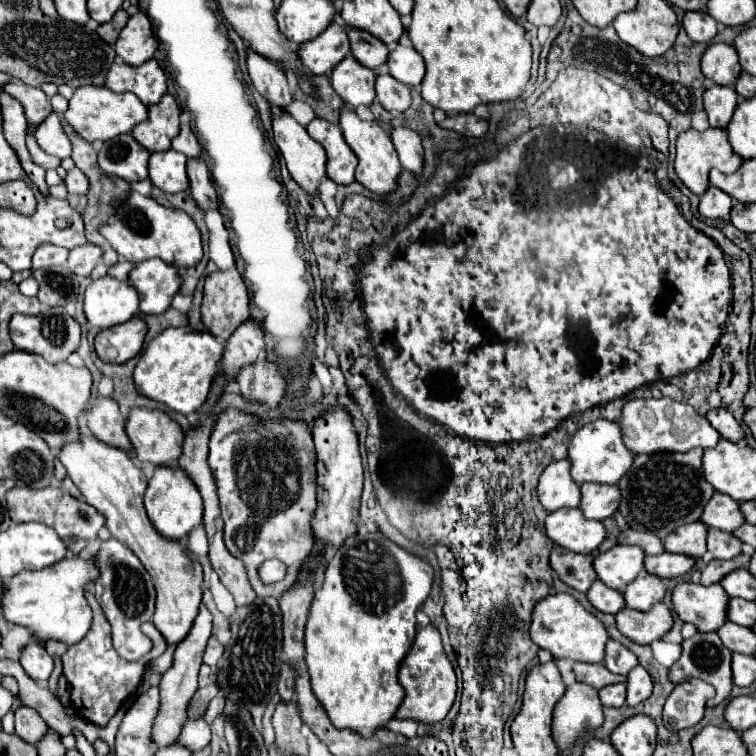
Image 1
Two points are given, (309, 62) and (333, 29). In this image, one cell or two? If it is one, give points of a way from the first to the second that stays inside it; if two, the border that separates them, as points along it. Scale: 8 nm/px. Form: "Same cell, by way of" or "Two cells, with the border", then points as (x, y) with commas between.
Same cell, by way of (309, 59)

